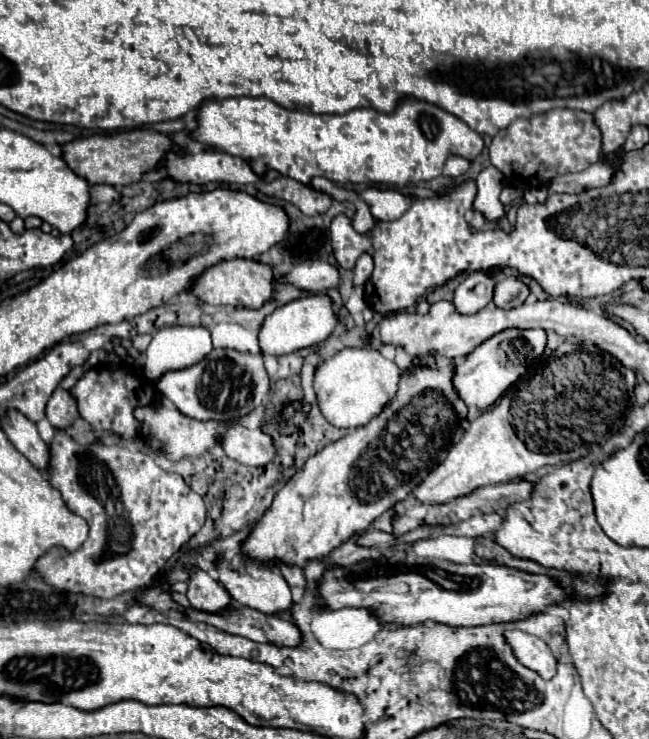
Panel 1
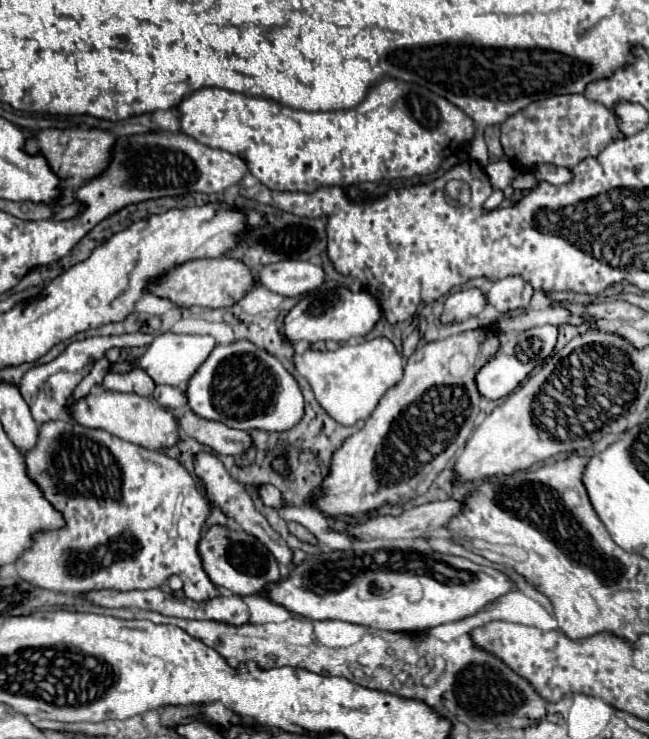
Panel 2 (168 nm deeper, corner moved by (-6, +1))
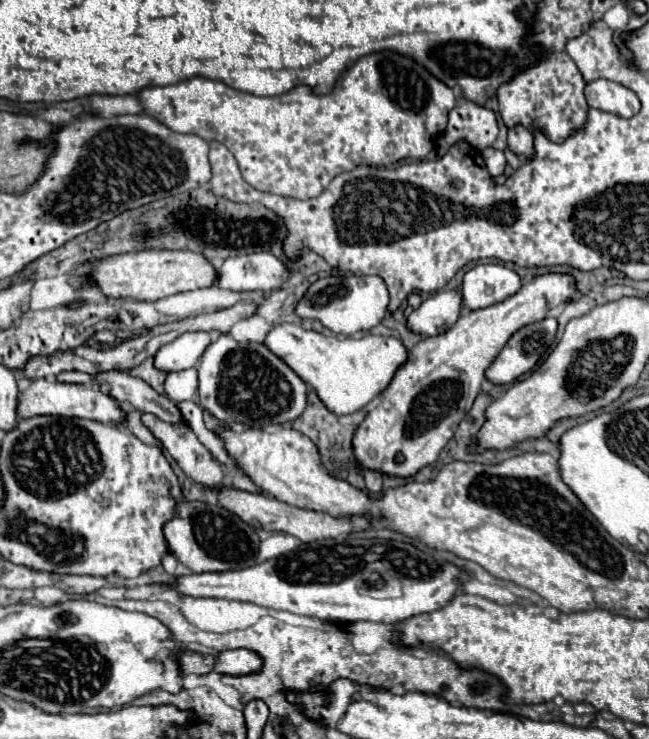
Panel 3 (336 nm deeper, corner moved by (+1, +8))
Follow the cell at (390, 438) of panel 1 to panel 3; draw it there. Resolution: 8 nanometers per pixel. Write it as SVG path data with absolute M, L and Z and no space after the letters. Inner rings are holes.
M541 274L535 276L531 282L523 284L519 292L505 298L501 304L493 304L479 310L462 307L455 326L445 334L423 338L409 352L407 362L397 370L387 390L379 394L381 404L367 414L367 418L361 422L353 438L353 452L357 462L365 470L379 470L383 474L403 478L417 474L427 464L433 464L439 458L439 450L449 442L449 438L457 430L457 424L473 406L473 400L481 390L481 382L485 380L485 370L501 352L501 348L507 344L509 336L513 336L519 328L527 324L543 320L545 314L549 312L549 306L553 308L567 301L575 294L575 290L577 284L571 274Z

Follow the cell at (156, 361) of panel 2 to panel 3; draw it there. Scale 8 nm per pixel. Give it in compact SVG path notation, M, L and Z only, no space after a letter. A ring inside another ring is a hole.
M185 332L171 344L161 346L155 352L155 366L165 372L179 372L199 364L205 348L211 344L207 332Z

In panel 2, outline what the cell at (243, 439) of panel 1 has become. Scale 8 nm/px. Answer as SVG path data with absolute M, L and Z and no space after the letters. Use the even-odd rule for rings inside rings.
M192 411L180 417L178 423L184 435L194 437L198 443L212 447L220 455L240 455L254 447L252 435L248 431L232 429L232 427L226 427L224 423L202 419Z

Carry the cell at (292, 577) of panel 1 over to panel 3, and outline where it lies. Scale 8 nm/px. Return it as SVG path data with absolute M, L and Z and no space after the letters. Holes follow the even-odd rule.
M141 414L141 422L153 432L153 436L163 444L163 448L175 458L175 462L181 466L181 470L195 482L201 486L207 486L211 490L217 490L219 486L223 486L223 468L221 464L211 456L211 452L197 440L197 436L191 432L189 426L185 424L169 424L165 420L157 420L157 416L153 414Z

